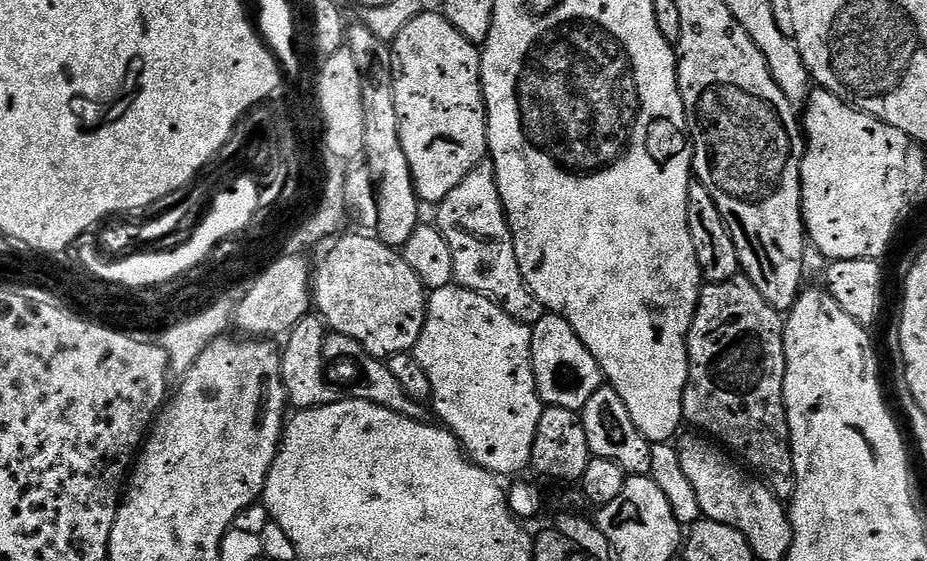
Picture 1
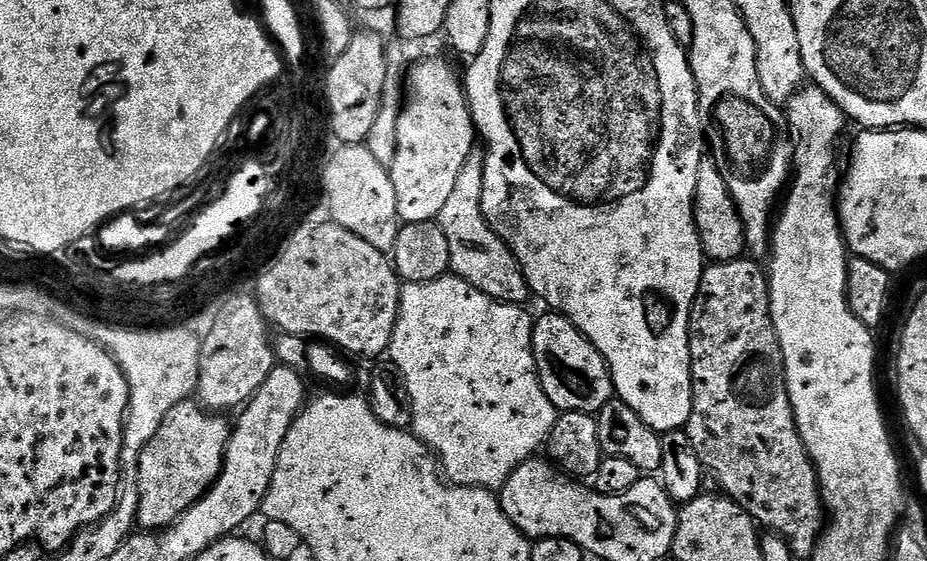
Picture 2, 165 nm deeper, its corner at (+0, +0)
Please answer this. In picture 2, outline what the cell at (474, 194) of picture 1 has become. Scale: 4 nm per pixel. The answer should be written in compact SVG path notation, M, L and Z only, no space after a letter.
M474 150L468 155L462 166L462 174L458 174L458 182L454 182L454 191L450 193L446 206L442 206L438 223L442 234L446 234L446 242L450 242L451 271L455 275L490 298L504 304L524 306L530 300L530 289L520 269L520 263L514 258L508 244L502 242L498 234L494 234L482 214L484 158L485 153L480 150Z

